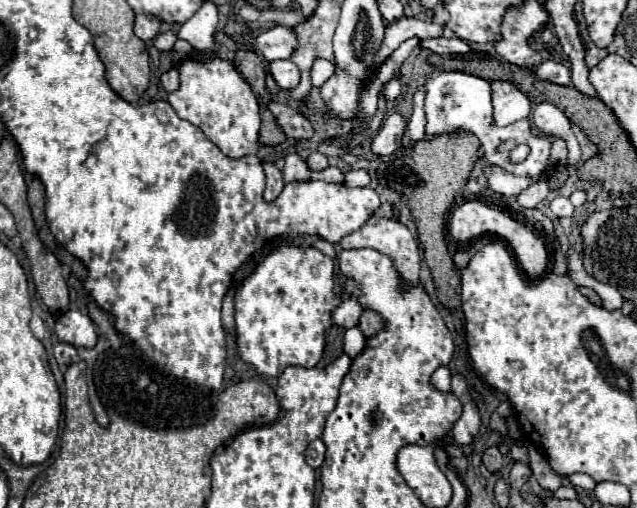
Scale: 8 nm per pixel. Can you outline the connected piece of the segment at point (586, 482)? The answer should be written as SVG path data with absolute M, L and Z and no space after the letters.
M575 473L575 475L569 475L567 479L569 479L571 485L575 485L575 487L579 487L579 489L591 489L591 491L593 491L593 487L597 485L595 479L589 477L589 475L585 475L585 473Z

